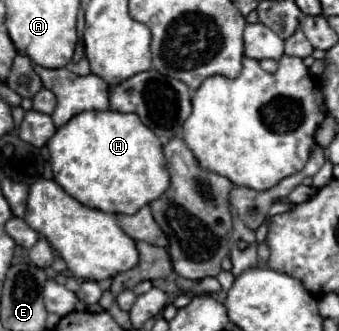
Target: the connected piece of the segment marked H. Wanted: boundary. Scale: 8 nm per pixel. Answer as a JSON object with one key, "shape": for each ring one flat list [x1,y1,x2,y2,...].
{"shape":[[82,111,48,141,54,181,80,203,106,213,132,215,158,199,170,185,162,143,136,113]]}

